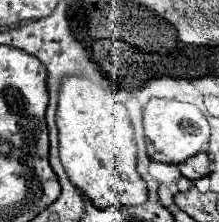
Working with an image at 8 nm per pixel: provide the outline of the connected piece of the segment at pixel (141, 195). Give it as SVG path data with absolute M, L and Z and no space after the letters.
M75 74L61 80L59 90L59 104L57 104L57 130L59 130L59 152L63 168L69 180L83 190L95 206L131 206L143 204L147 200L147 188L135 168L135 142L133 142L133 128L129 122L129 114L119 100L117 92L105 90L99 82L91 80L89 76Z

